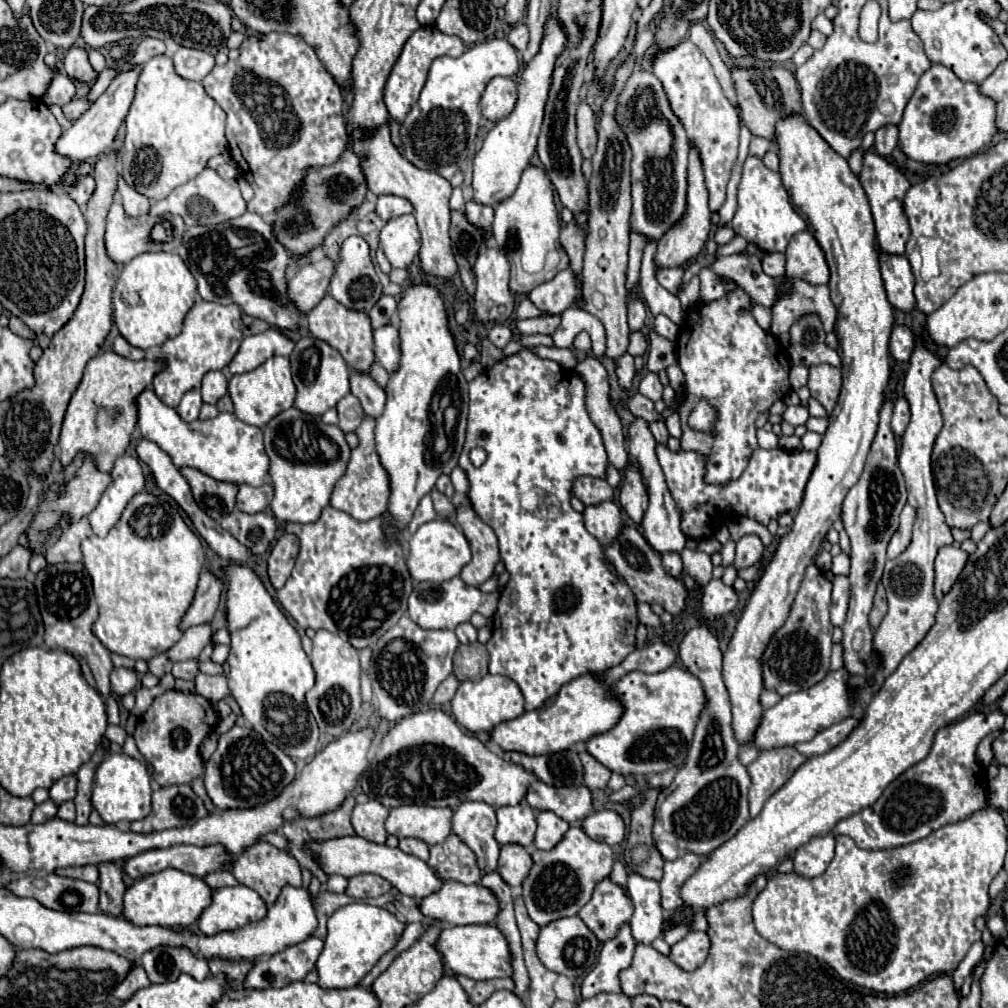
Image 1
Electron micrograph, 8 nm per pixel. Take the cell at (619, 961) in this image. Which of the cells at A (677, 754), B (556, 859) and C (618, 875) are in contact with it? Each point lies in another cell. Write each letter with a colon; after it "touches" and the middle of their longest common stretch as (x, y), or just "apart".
A: apart
B: apart
C: apart

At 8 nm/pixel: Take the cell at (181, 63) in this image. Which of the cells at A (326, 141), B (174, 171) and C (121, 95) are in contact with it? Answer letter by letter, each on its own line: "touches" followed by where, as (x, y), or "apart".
A: touches (208, 73)
B: touches (180, 75)
C: apart

